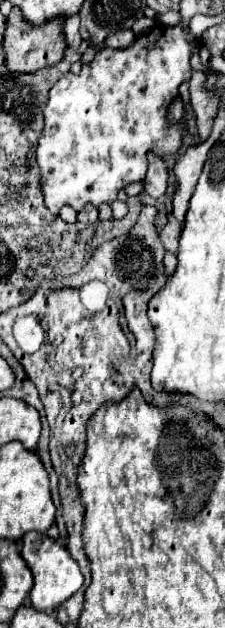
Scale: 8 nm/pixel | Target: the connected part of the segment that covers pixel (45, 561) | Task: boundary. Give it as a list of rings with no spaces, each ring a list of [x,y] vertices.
[[[36,532],[26,534],[22,538],[22,558],[26,560],[34,576],[30,602],[32,602],[32,608],[38,612],[54,612],[62,602],[66,602],[84,584],[84,576],[78,564],[68,554],[68,550],[60,548],[60,544],[54,542],[48,534],[36,534]]]

